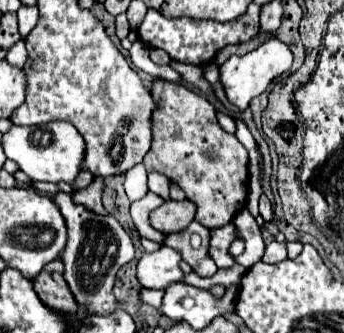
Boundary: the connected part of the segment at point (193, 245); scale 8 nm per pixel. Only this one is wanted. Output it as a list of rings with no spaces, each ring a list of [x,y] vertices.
[[[193,222],[193,236],[187,230],[171,232],[165,234],[163,244],[177,250],[195,274],[213,276],[217,272],[217,264],[209,254],[209,230],[199,222]]]

